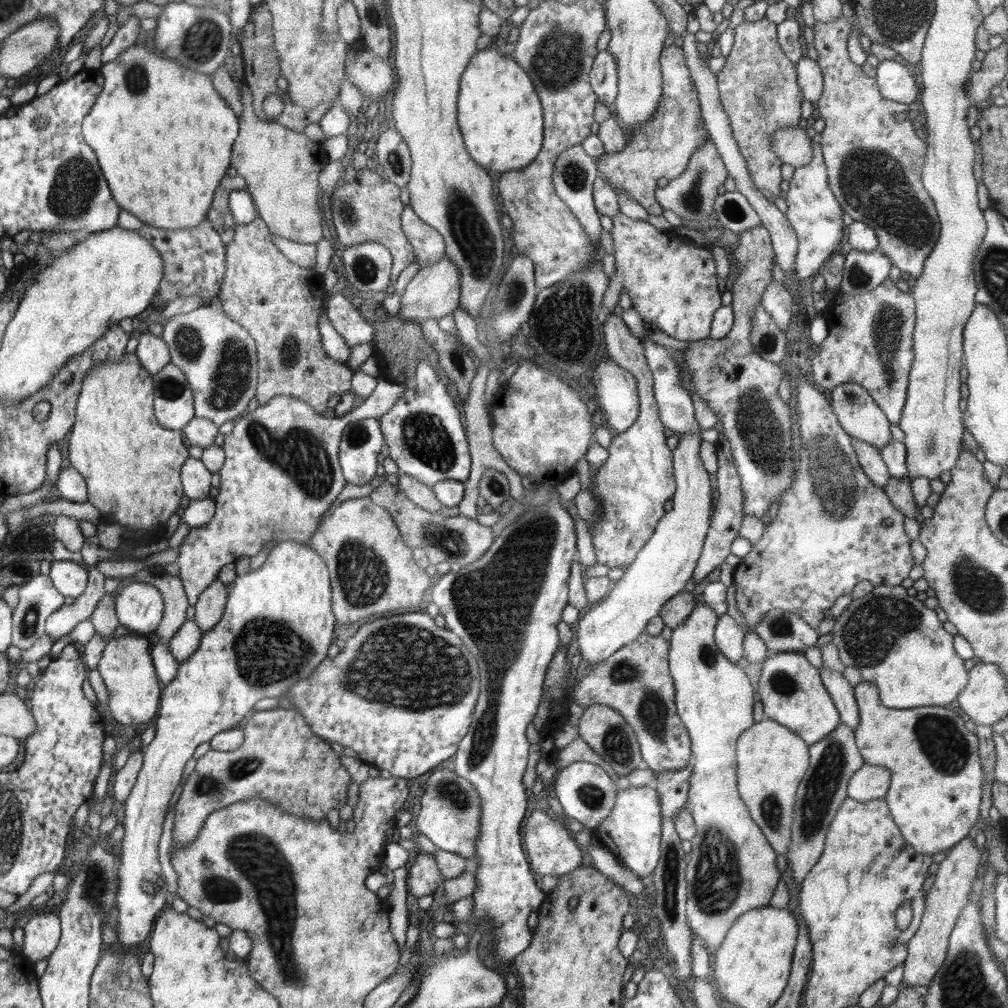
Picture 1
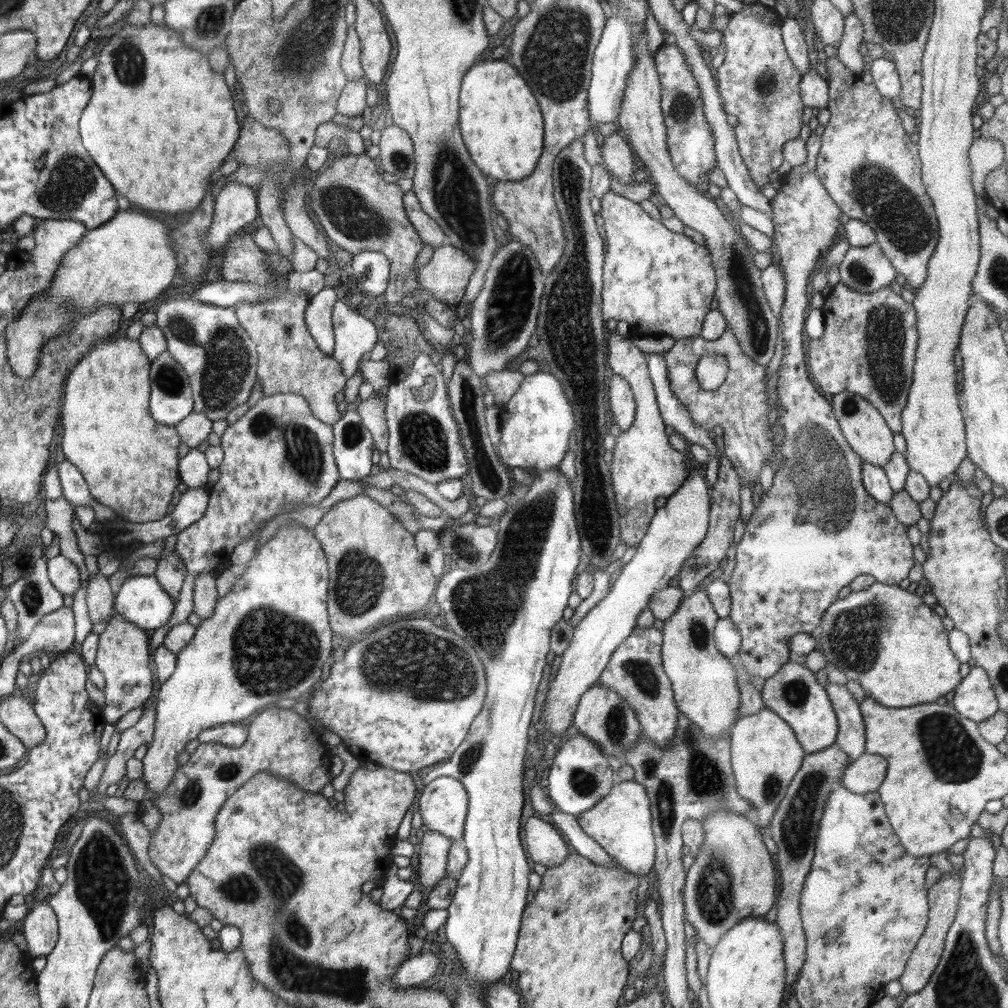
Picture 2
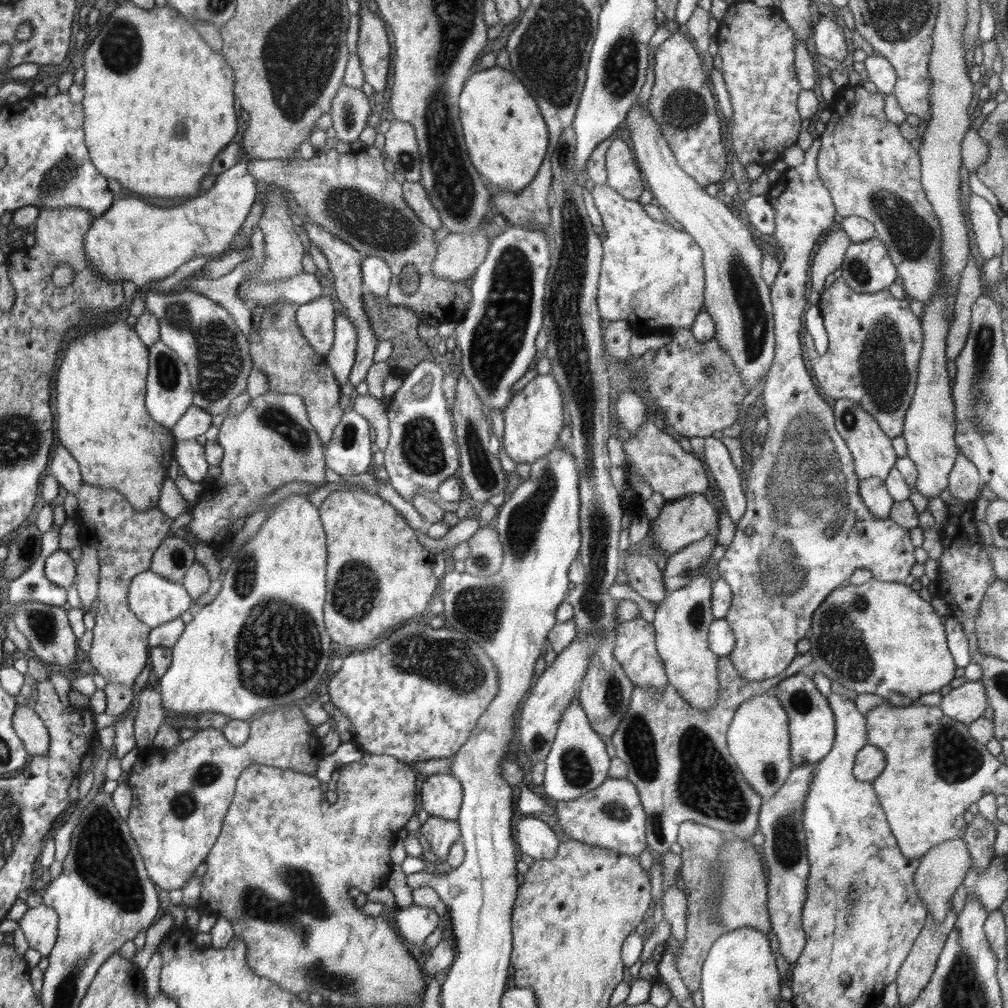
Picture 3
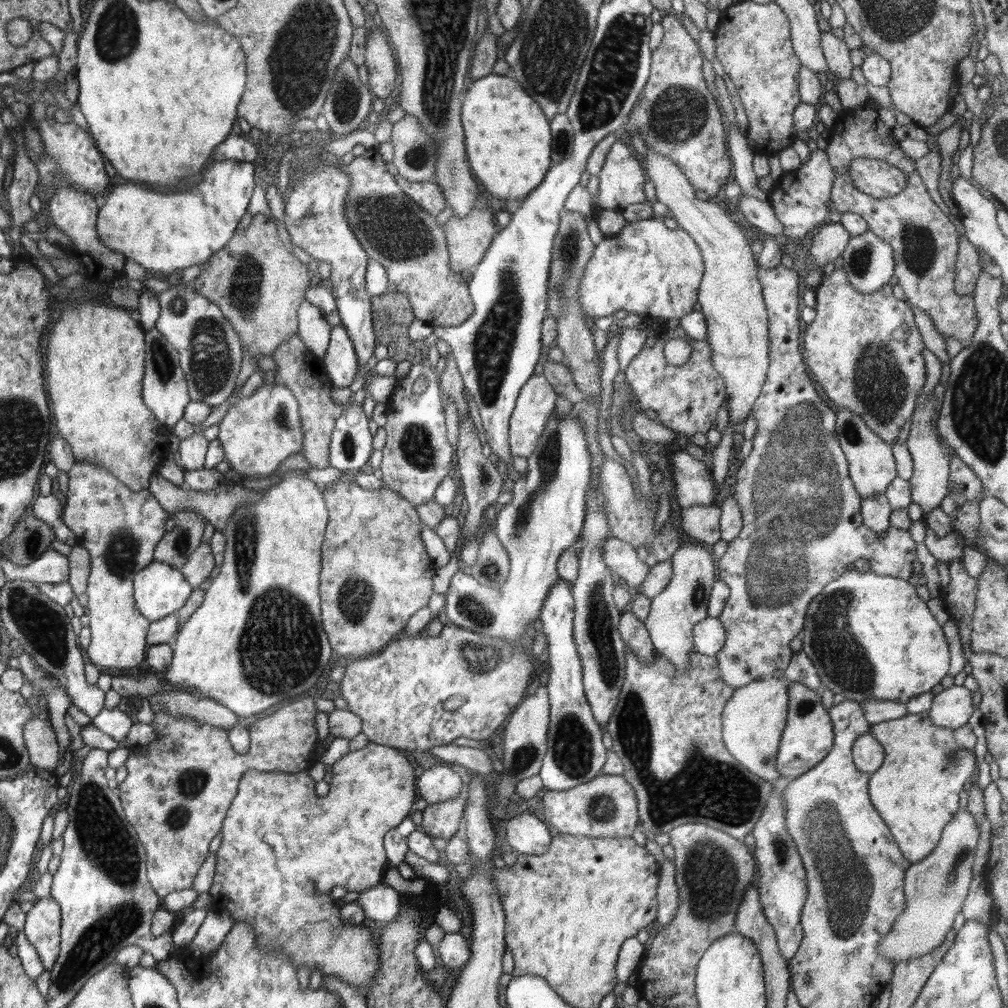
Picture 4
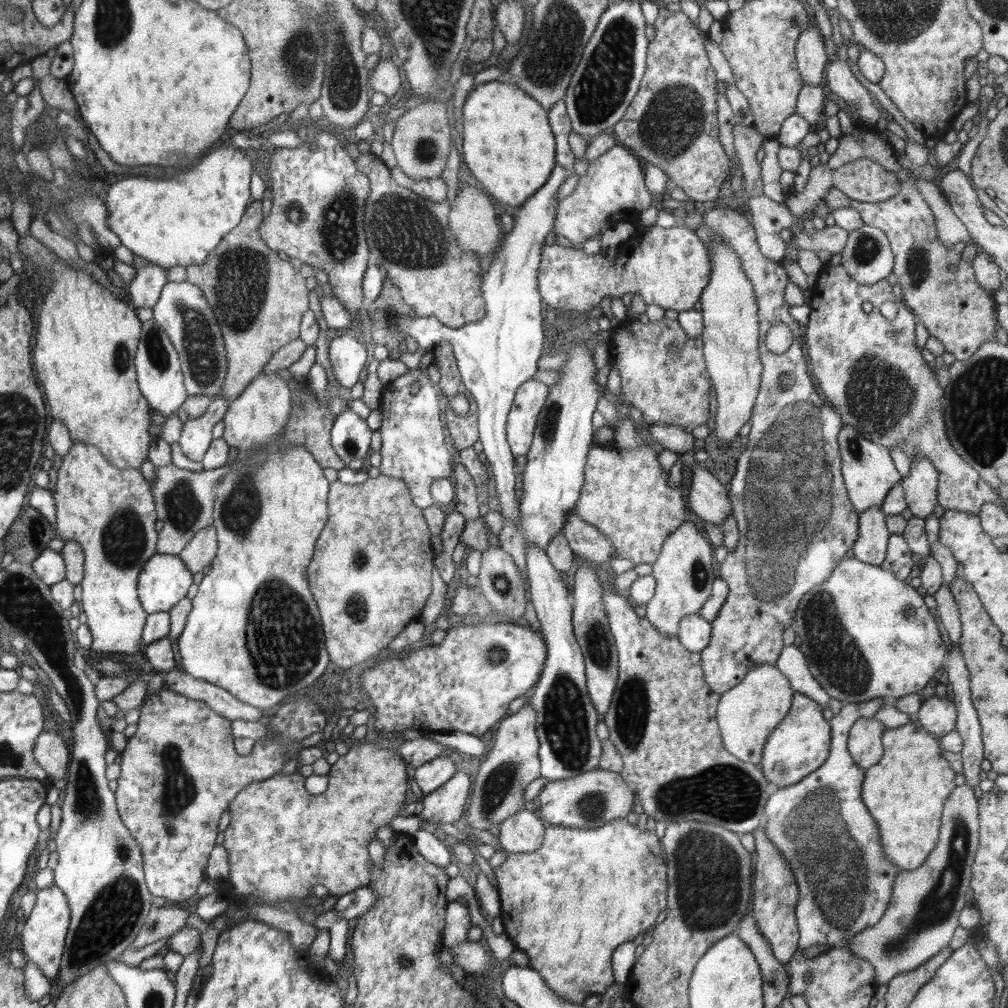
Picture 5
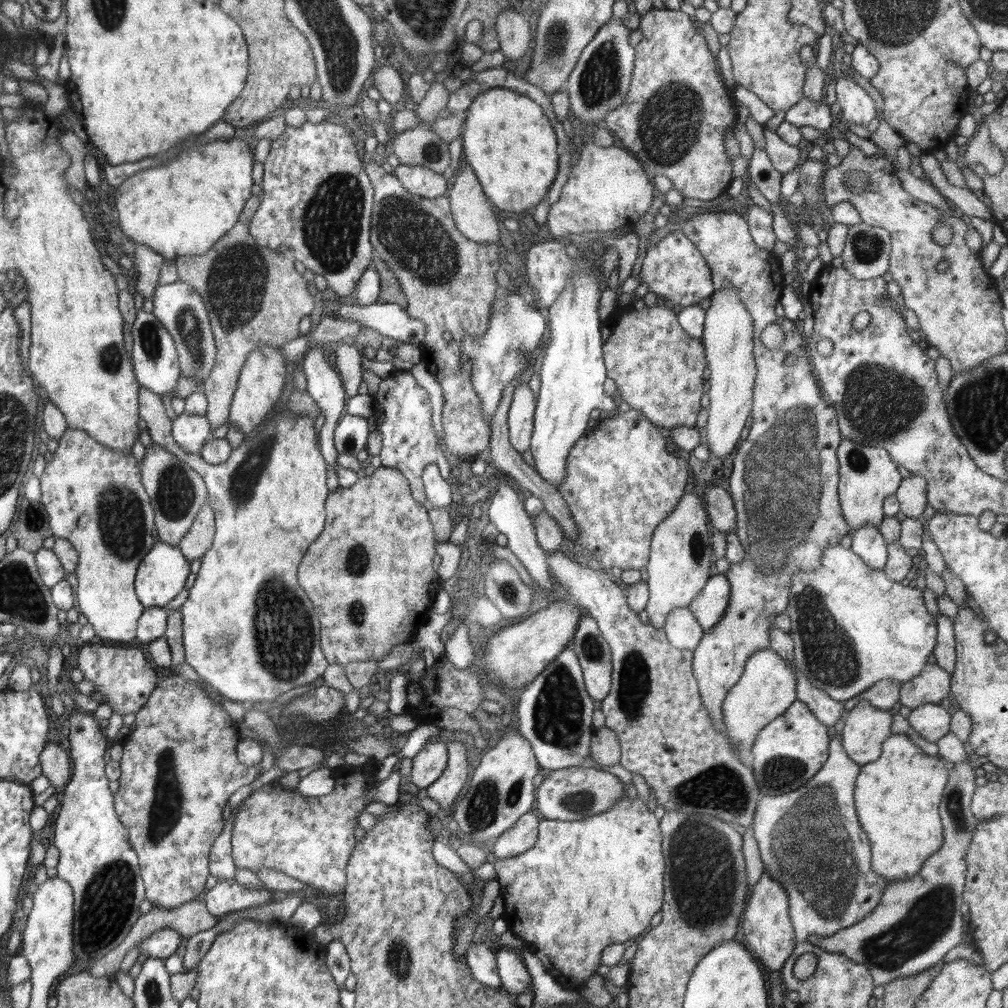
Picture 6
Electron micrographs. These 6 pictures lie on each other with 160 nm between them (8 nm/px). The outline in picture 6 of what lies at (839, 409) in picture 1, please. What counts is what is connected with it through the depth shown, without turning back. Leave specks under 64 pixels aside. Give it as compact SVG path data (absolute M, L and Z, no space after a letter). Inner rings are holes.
M843 438L837 448L839 460L839 501L851 532L856 532L864 526L881 526L885 516L883 502L886 497L895 494L901 480L897 464L882 447L862 446Z

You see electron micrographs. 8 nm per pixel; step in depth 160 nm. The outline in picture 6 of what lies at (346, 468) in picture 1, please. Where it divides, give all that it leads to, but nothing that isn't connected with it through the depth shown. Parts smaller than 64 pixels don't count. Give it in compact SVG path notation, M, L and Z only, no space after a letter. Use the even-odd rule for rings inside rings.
M347 414L338 419L334 431L334 446L338 455L356 456L361 450L367 450L367 440L369 437L368 422L361 416Z

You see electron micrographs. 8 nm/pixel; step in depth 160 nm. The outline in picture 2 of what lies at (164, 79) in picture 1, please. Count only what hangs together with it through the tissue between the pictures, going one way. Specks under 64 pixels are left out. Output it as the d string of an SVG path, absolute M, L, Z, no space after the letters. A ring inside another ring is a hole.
M152 21L144 26L125 24L122 29L112 33L110 42L106 46L100 47L97 55L98 65L96 65L96 71L91 79L93 93L79 120L79 133L84 148L98 165L102 174L110 180L110 185L114 187L117 194L125 196L128 201L132 202L132 205L138 206L142 211L158 210L158 212L167 212L168 214L194 212L207 193L210 180L218 175L219 167L233 150L241 129L241 125L236 119L231 90L226 85L224 74L212 71L208 55L186 47L177 30L172 30L164 24L152 23Z

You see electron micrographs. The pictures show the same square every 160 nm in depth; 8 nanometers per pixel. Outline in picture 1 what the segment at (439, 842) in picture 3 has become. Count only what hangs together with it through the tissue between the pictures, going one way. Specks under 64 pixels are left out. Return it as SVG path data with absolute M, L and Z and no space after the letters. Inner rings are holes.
M420 852L410 868L407 881L410 894L415 896L416 900L428 894L432 895L442 878L433 854L428 855L425 852Z

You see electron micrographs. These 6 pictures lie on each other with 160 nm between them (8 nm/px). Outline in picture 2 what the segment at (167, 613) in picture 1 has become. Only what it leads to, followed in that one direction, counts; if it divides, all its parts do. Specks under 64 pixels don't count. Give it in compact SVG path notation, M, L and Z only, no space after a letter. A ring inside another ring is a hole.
M174 550L166 558L160 557L158 559L158 568L153 575L162 586L162 589L177 602L182 586L186 582L186 573L186 565Z

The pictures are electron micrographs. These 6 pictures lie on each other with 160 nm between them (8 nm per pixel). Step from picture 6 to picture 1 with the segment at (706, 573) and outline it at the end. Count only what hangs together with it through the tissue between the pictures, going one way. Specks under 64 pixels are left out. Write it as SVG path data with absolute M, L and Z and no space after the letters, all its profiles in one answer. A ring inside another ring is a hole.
M696 602L686 622L679 624L669 640L668 666L675 684L675 707L691 738L692 774L689 778L688 803L685 809L693 816L696 834L692 838L690 860L687 861L687 903L685 913L689 927L713 951L725 939L734 921L747 910L767 906L781 879L776 867L775 850L765 834L752 820L747 806L742 802L737 787L736 741L754 723L754 690L744 668L724 657L715 643L715 628L719 615L706 603Z

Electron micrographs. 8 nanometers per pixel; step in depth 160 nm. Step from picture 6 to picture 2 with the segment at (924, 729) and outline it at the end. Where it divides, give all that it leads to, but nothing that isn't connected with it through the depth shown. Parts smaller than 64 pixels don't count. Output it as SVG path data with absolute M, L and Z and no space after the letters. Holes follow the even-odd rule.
M973 667L954 689L952 704L966 718L981 723L990 718L998 708L998 701L987 673Z

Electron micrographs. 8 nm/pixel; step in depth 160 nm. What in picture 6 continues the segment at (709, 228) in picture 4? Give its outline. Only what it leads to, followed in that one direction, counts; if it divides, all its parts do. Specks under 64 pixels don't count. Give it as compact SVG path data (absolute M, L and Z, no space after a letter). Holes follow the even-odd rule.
M734 287L715 290L710 296L710 307L705 310L705 322L701 342L710 370L710 409L703 441L714 458L730 454L740 440L740 432L746 426L753 405L753 390L757 375L753 355L752 318L747 312L738 291Z

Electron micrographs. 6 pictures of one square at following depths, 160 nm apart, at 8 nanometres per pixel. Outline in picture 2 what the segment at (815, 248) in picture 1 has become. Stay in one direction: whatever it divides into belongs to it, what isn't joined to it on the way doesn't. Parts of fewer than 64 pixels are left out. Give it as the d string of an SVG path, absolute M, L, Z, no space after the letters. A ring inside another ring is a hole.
M812 132L808 140L805 141L805 145L807 148L807 161L802 163L800 166L792 167L790 169L790 173L782 176L782 186L780 190L778 190L776 197L770 200L773 212L773 227L775 230L773 232L772 240L774 240L774 244L776 244L776 248L778 248L780 266L782 266L782 270L784 270L783 277L786 283L785 301L781 306L779 322L780 327L782 327L782 336L784 336L784 355L781 360L781 365L779 366L780 377L778 378L777 383L778 398L780 398L780 418L778 420L780 420L780 424L783 426L779 429L782 429L781 433L783 433L782 431L784 428L784 430L786 430L786 436L784 436L784 433L779 434L779 431L777 430L774 431L774 427L772 428L772 432L774 434L773 440L775 452L782 452L784 460L788 460L788 468L786 468L786 474L780 474L780 468L778 468L778 472L776 472L776 476L774 476L774 484L772 484L770 492L768 492L768 494L762 494L764 498L757 495L754 513L752 513L750 520L745 524L744 535L742 535L740 543L736 544L736 565L729 583L731 597L731 611L729 617L737 626L738 632L741 634L741 647L738 652L739 661L742 662L742 666L748 673L751 674L751 676L758 676L763 679L774 676L774 674L776 674L784 664L790 662L789 641L787 641L790 636L794 636L794 634L798 633L811 633L816 627L818 627L821 624L822 614L824 614L827 608L832 605L836 599L838 599L840 590L849 586L856 576L860 576L860 574L870 574L870 576L874 576L877 582L885 583L886 585L900 585L900 583L909 576L910 570L916 564L913 554L914 548L907 534L909 528L896 519L896 516L894 516L889 504L887 505L882 501L878 502L878 500L876 500L864 488L861 479L861 466L863 460L859 457L859 454L856 454L851 449L851 446L845 439L843 432L840 430L837 418L833 413L833 406L825 398L825 393L818 392L818 386L815 385L815 382L811 382L810 376L808 375L809 370L806 365L804 340L802 340L802 338L804 338L805 330L804 322L806 321L809 304L811 303L810 298L808 298L808 279L810 278L810 274L814 272L814 268L818 266L818 262L820 262L822 254L824 254L824 252L828 252L829 248L834 244L836 234L838 234L838 226L841 224L838 218L840 214L842 214L842 211L824 189L824 186L821 184L821 180L818 179L817 176L817 160L821 149L821 136Z

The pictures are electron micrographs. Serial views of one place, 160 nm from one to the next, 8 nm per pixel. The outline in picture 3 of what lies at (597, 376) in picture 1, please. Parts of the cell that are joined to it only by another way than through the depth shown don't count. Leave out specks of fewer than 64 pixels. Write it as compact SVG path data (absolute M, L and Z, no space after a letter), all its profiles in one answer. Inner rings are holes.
M635 392L618 393L616 404L612 406L613 418L630 433L635 433L647 419L648 407Z

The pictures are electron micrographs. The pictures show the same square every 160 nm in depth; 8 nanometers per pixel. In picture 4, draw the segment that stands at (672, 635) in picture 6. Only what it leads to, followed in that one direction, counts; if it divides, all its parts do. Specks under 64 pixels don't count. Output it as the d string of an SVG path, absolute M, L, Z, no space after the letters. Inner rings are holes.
M706 617L693 626L695 652L705 656L716 657L718 650L724 646L726 633L722 623L714 617Z

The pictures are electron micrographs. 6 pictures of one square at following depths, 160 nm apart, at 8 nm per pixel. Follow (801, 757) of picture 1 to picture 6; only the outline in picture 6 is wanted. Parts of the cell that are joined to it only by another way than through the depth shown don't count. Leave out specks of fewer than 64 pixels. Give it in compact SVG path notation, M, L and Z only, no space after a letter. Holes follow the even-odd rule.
M770 647L754 652L746 661L742 676L726 693L722 714L725 736L748 759L758 733L797 700L796 683L793 668Z

